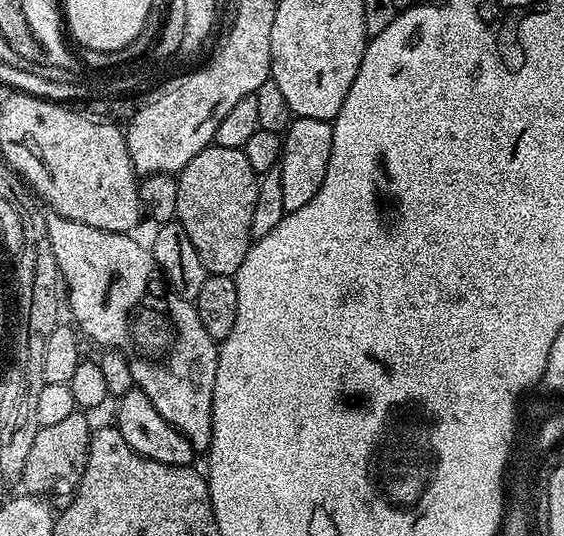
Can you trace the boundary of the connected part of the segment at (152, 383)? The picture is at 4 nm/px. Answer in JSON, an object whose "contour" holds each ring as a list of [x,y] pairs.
{"contour":[[[53,212],[47,213],[46,219],[48,220],[48,237],[52,239],[52,253],[56,255],[58,273],[64,283],[65,297],[66,294],[70,297],[70,314],[75,318],[73,321],[76,323],[77,329],[85,337],[87,334],[96,345],[106,346],[102,348],[109,348],[111,351],[123,354],[126,361],[130,363],[130,371],[132,372],[135,387],[142,390],[144,396],[148,396],[148,400],[152,400],[152,408],[156,408],[156,412],[160,412],[160,416],[164,416],[164,420],[168,420],[168,424],[175,426],[190,441],[192,448],[196,452],[209,451],[212,444],[212,394],[216,388],[216,364],[218,363],[219,343],[212,336],[208,336],[208,332],[204,332],[204,324],[200,324],[198,309],[195,308],[193,301],[189,298],[179,298],[177,294],[168,289],[168,283],[163,278],[162,271],[159,270],[154,262],[153,253],[147,247],[145,250],[136,239],[130,238],[134,236],[129,233],[113,234],[110,230],[92,228],[88,224],[68,220],[64,216]]]}

